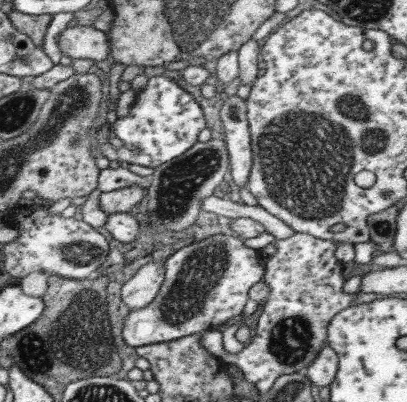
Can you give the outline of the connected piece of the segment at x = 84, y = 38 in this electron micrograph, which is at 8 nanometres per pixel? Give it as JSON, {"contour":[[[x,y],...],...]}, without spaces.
{"contour":[[[92,26],[66,27],[57,36],[58,48],[70,59],[88,58],[98,62],[109,53],[109,41]]]}

